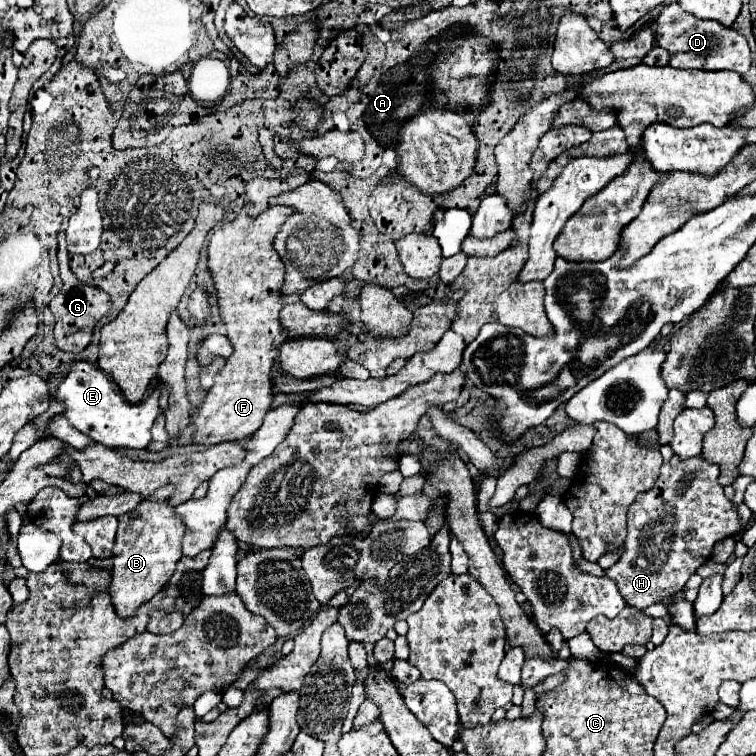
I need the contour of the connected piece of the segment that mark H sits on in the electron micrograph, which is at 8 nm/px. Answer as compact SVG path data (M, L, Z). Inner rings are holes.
M674 456L670 462L664 462L660 478L656 480L654 488L642 492L636 502L628 510L628 536L624 544L624 554L620 560L606 570L606 576L612 578L620 594L624 596L626 604L644 612L650 604L666 602L678 592L682 592L688 578L710 558L710 552L716 542L732 536L740 528L740 518L732 506L732 502L724 496L722 486L718 484L720 468L716 464L706 462L704 458L688 458L680 460Z

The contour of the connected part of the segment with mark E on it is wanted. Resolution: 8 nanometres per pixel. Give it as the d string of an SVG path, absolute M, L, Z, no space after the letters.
M76 362L72 366L56 398L64 402L66 410L62 416L66 416L74 428L108 448L146 448L152 440L152 424L164 414L164 408L160 408L160 388L142 400L142 404L130 404L122 398L118 386L90 362Z

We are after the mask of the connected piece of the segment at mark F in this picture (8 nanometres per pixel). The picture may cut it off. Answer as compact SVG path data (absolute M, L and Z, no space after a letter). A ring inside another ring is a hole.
M286 206L266 208L256 218L250 218L246 212L240 212L232 222L226 222L222 228L218 228L210 238L208 270L216 286L220 316L226 324L226 336L234 352L226 360L224 368L216 374L216 382L208 390L202 406L194 408L194 414L190 418L190 424L196 428L194 444L220 444L220 442L230 442L230 440L244 440L262 426L262 420L272 406L274 394L272 394L272 374L270 372L278 356L280 344L284 344L288 338L288 334L282 330L280 320L278 320L278 312L282 308L280 286L284 282L284 264L278 252L272 248L272 240L290 214L292 210Z

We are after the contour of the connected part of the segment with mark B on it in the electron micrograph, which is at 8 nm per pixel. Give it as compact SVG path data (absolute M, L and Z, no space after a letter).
M172 484L160 488L152 498L142 500L132 512L118 516L118 534L112 548L112 586L110 598L116 614L120 618L130 618L136 610L158 594L172 578L176 562L182 558L182 536L184 524L174 514L174 508L168 504L168 496L174 492Z

